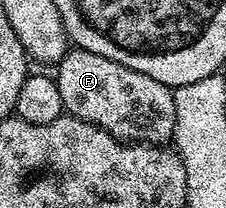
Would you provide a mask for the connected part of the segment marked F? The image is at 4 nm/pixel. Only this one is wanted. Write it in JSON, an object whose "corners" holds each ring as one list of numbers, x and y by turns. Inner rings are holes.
{"corners":[[83,49,69,50,55,68,54,78,58,93,62,93,65,112,75,119,101,127,114,138,133,145,168,145,173,142,176,131,175,97,173,88,167,87,165,83,154,81,146,77,146,73,138,73,118,61,110,61,98,53]]}

